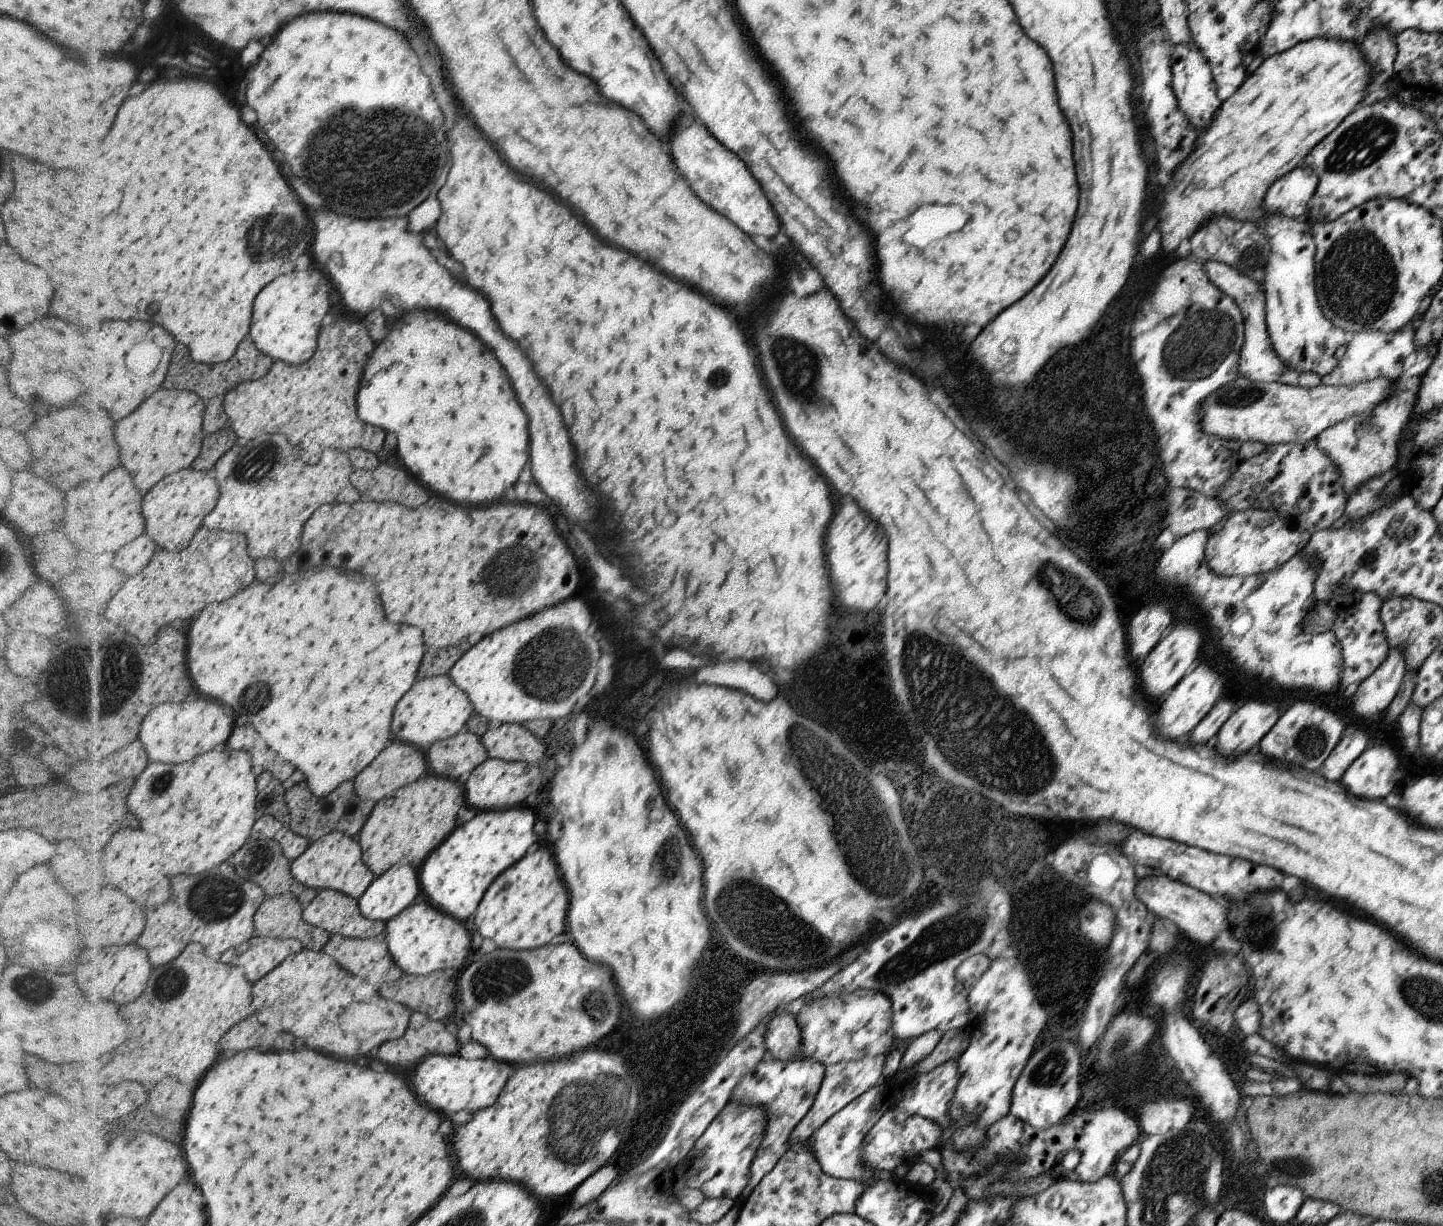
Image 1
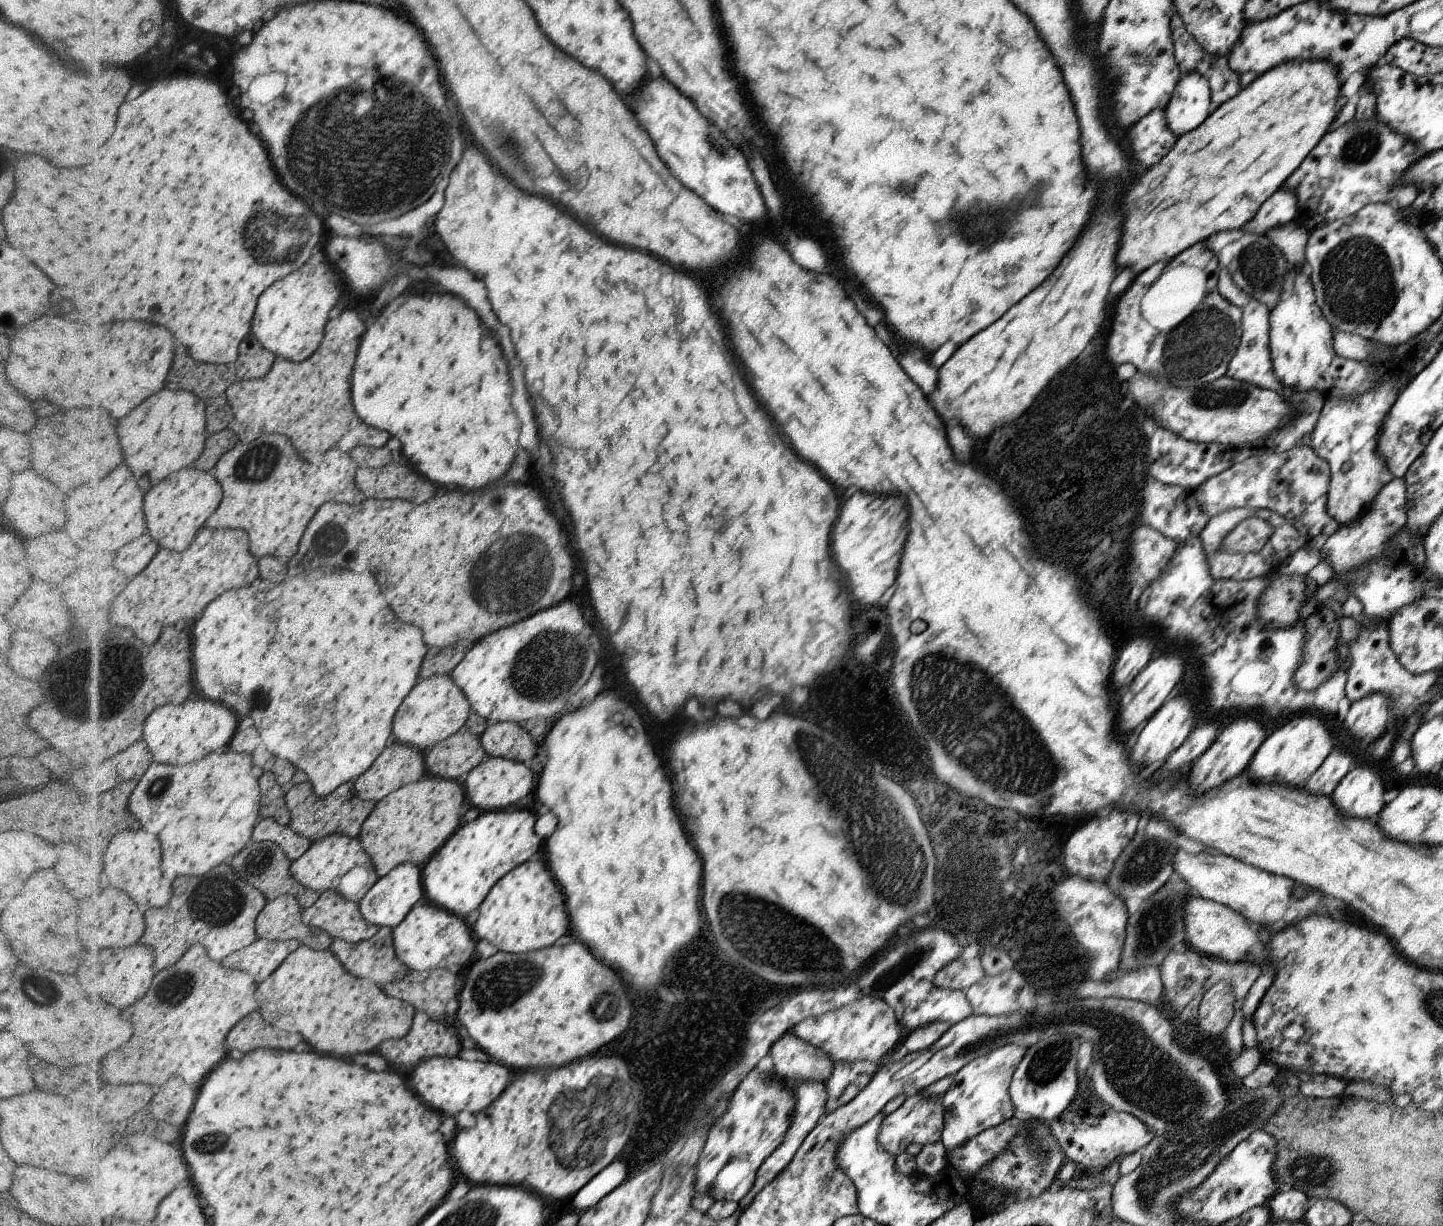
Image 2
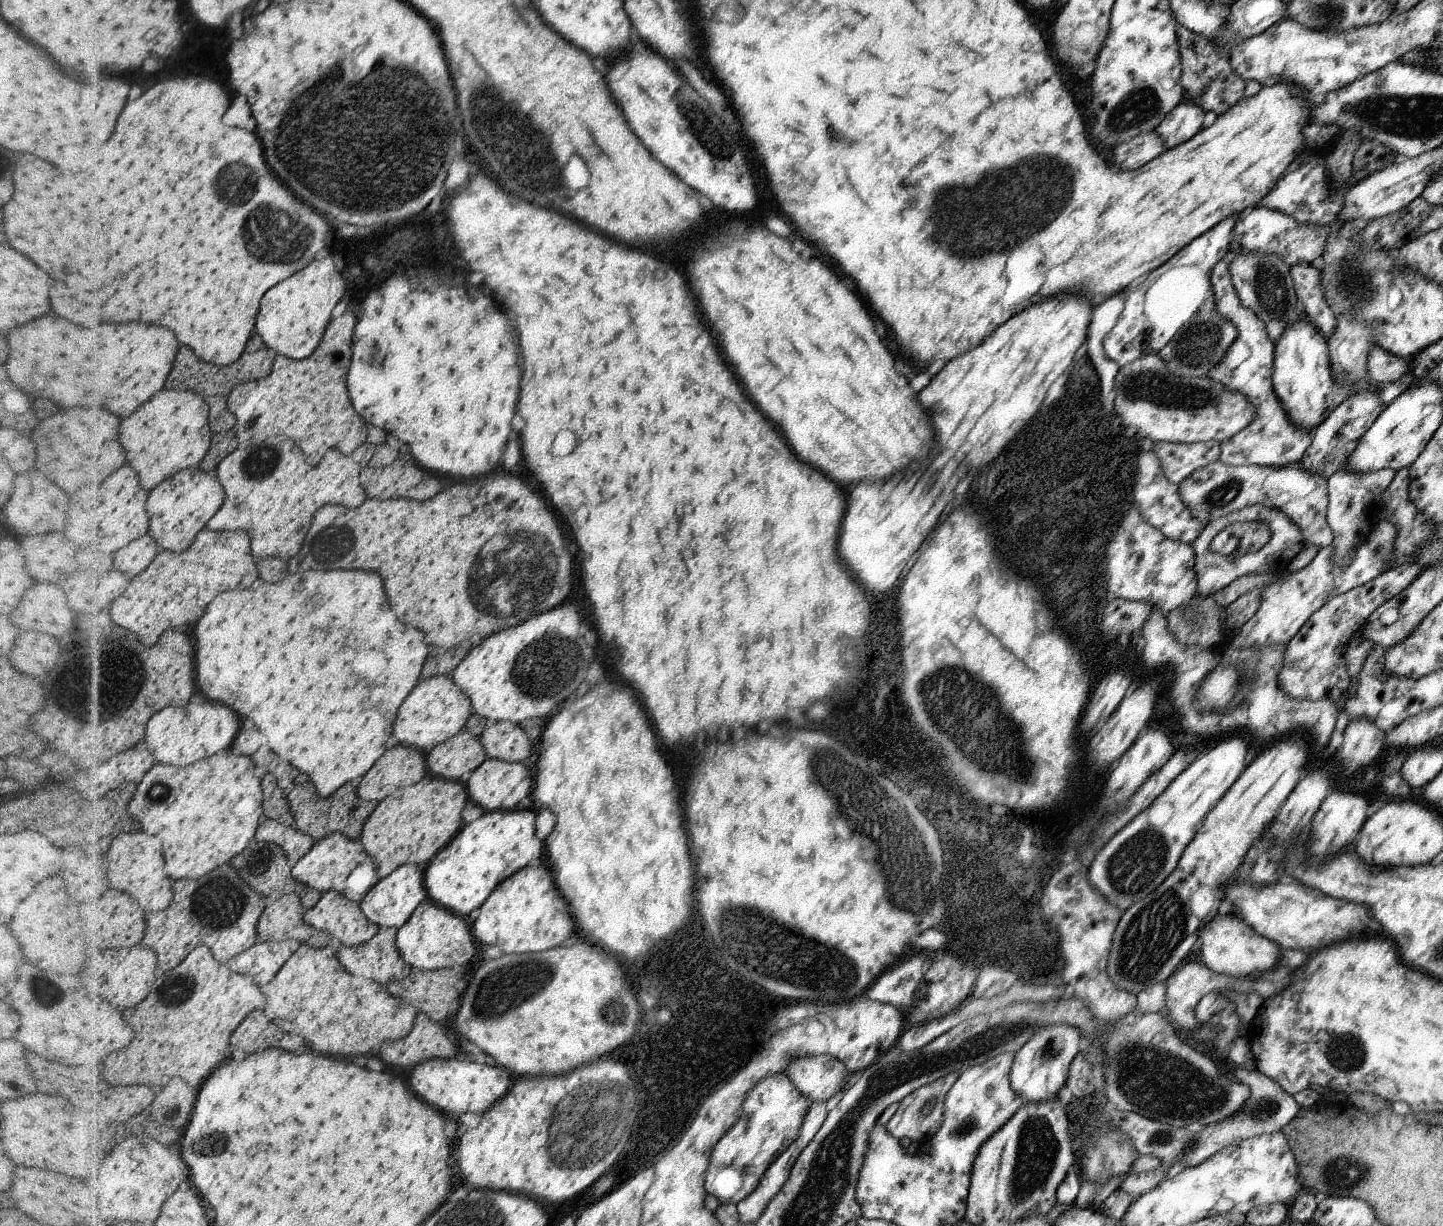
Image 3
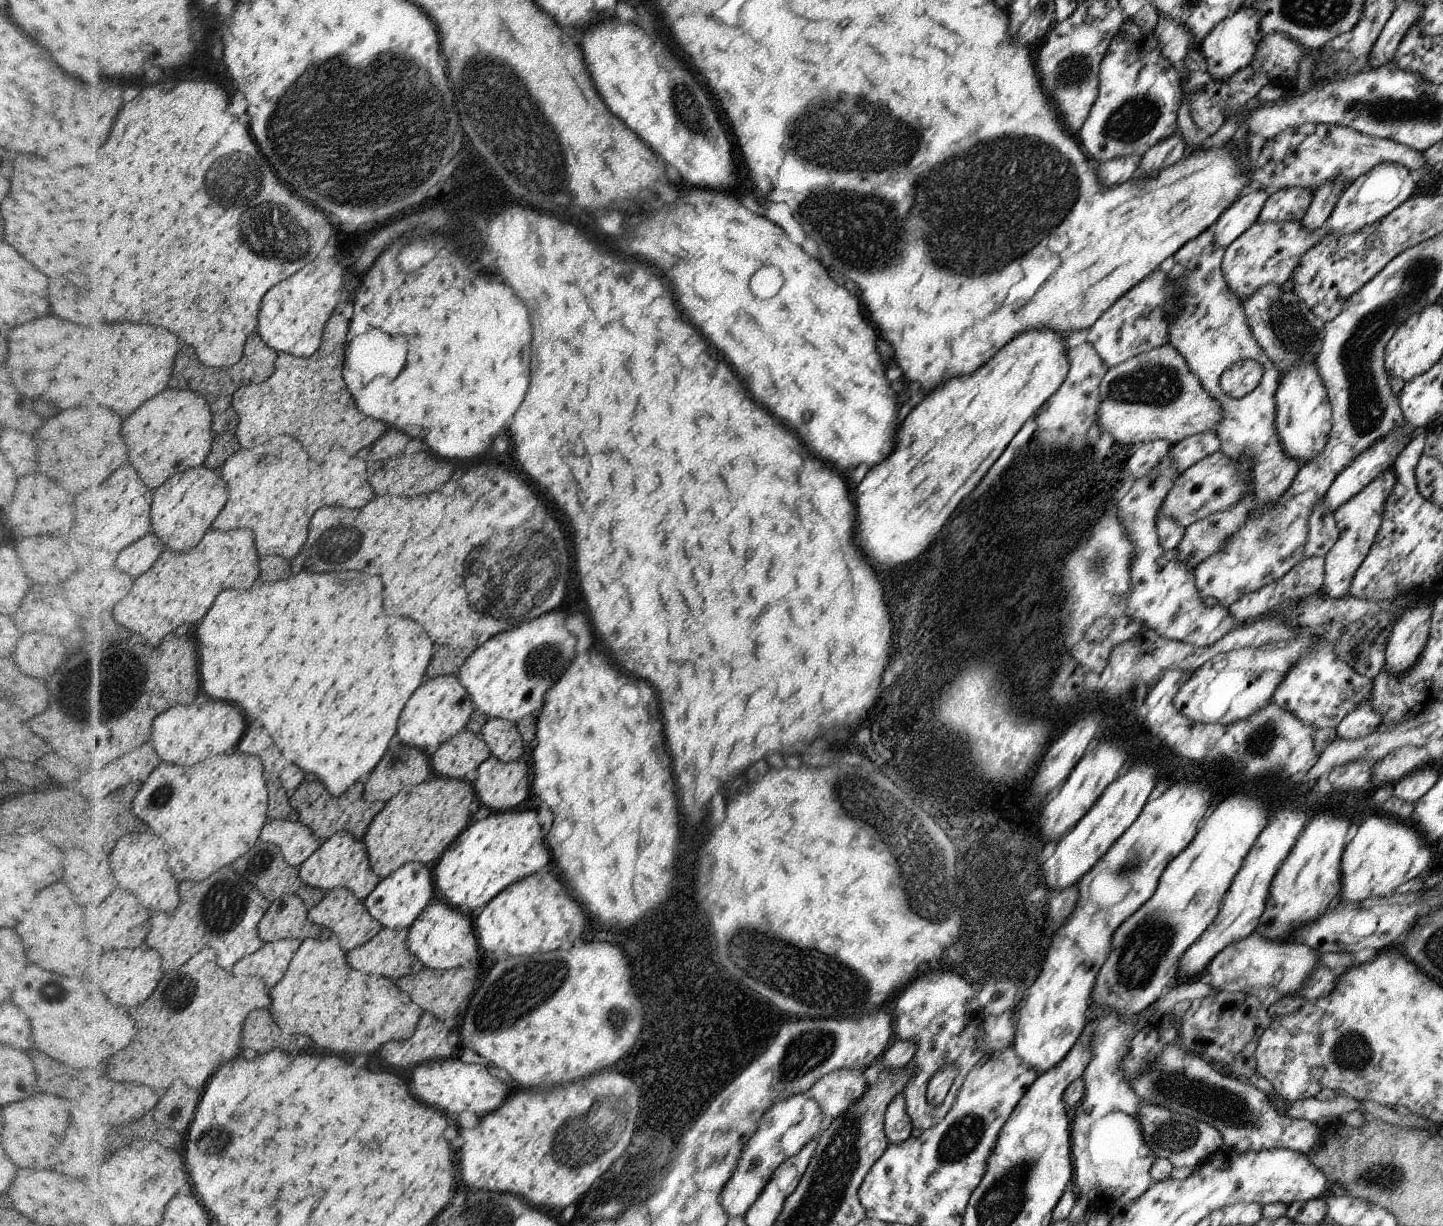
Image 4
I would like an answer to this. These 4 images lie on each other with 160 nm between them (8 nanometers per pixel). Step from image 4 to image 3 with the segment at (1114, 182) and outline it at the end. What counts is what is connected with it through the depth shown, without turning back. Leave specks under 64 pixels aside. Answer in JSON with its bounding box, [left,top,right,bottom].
[1112,131,1166,171]

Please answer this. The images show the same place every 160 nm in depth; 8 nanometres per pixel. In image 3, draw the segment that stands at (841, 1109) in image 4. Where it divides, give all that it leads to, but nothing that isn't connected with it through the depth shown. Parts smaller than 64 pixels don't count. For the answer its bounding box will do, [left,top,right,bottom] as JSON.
[784,1055,849,1103]

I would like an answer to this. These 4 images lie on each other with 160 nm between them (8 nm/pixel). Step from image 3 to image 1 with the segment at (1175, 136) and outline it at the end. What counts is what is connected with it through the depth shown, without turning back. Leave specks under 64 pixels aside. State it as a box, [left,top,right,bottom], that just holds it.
[1170,42,1221,128]

